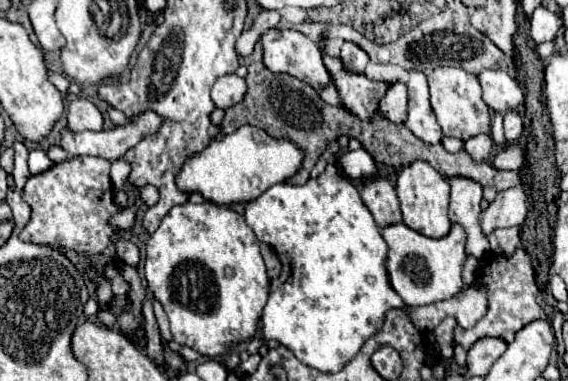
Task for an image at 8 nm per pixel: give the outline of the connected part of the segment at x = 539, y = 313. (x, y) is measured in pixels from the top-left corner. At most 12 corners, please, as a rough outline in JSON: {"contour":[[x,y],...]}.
{"contour":[[489,252],[477,280],[487,314],[455,344],[479,338],[513,342],[517,330],[545,318],[531,256]]}

